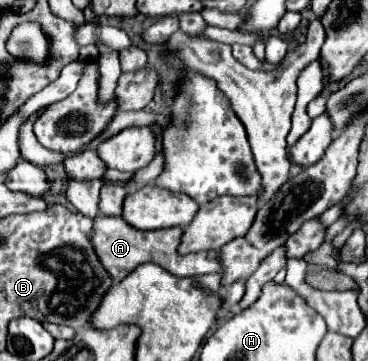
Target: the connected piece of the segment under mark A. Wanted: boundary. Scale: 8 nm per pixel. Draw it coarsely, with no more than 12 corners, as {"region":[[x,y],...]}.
{"region":[[94,217],[90,241],[114,281],[142,263],[176,277],[218,273],[216,253],[178,255],[182,229]]}

